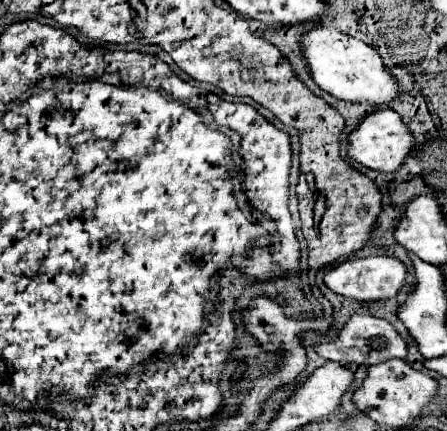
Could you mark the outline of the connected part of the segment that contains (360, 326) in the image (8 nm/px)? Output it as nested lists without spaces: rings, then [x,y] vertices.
[[[352,315],[334,339],[314,343],[314,349],[326,361],[336,361],[340,365],[346,365],[352,361],[358,365],[376,365],[382,361],[390,361],[392,357],[406,359],[406,355],[408,355],[406,343],[396,333],[396,329],[388,321],[372,317],[372,315]]]

